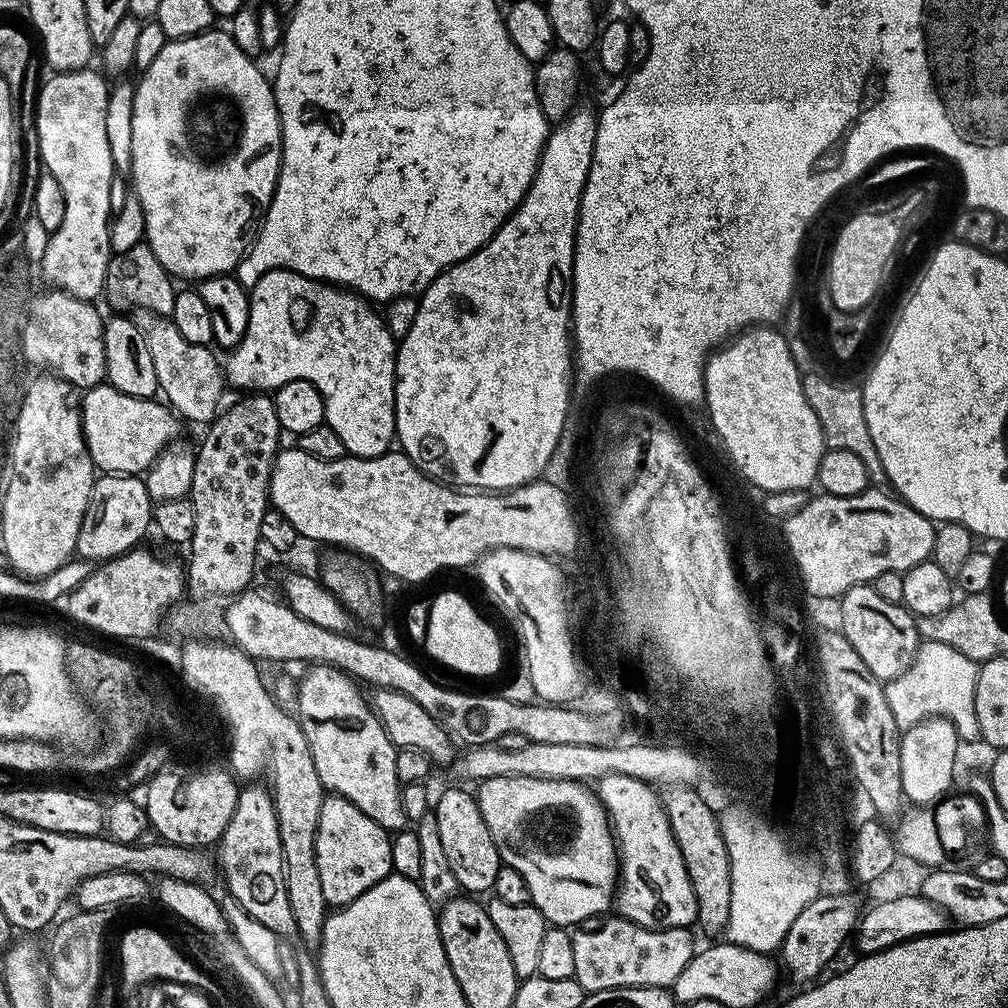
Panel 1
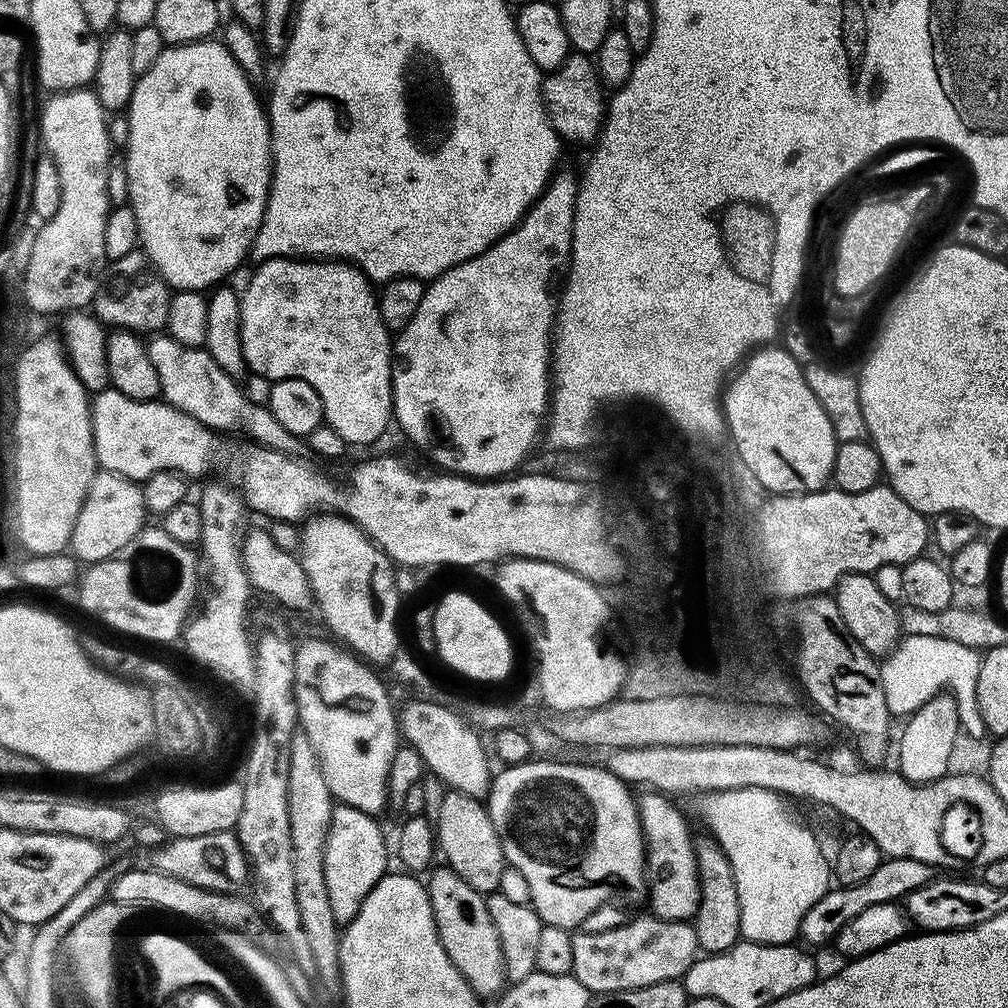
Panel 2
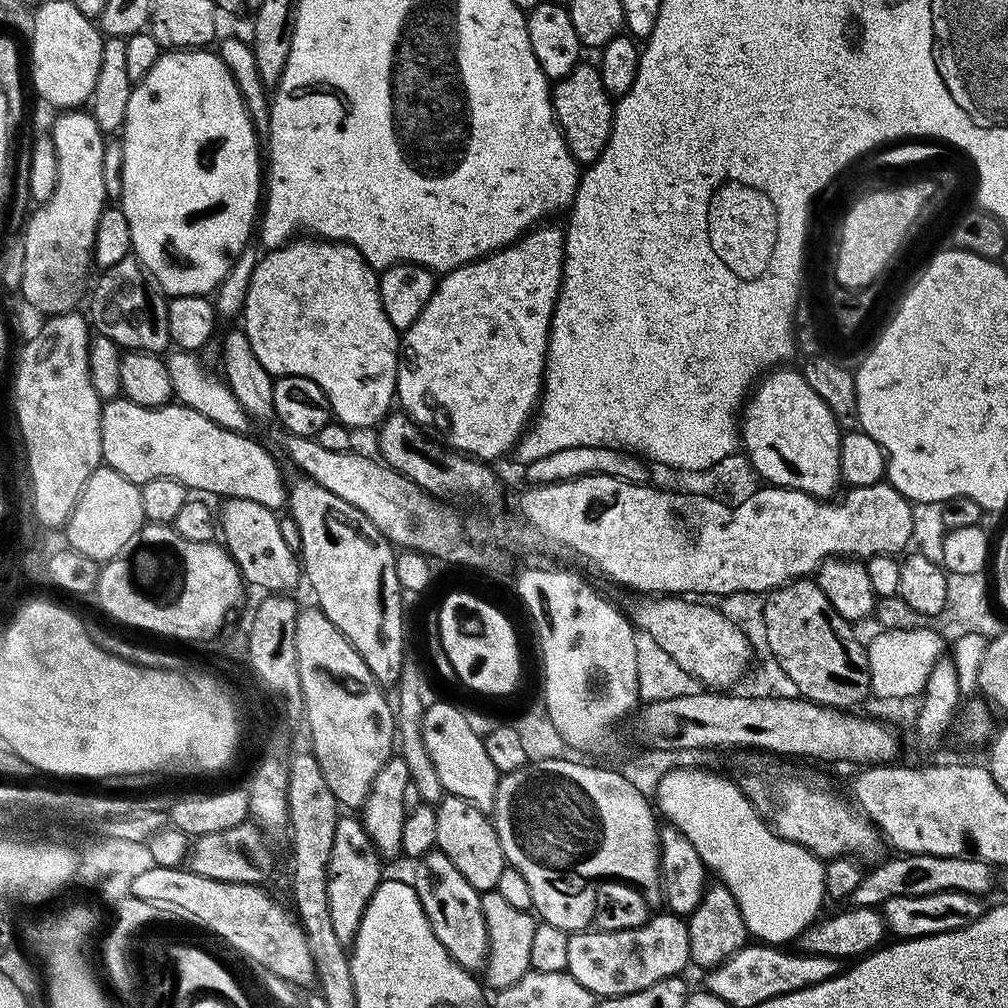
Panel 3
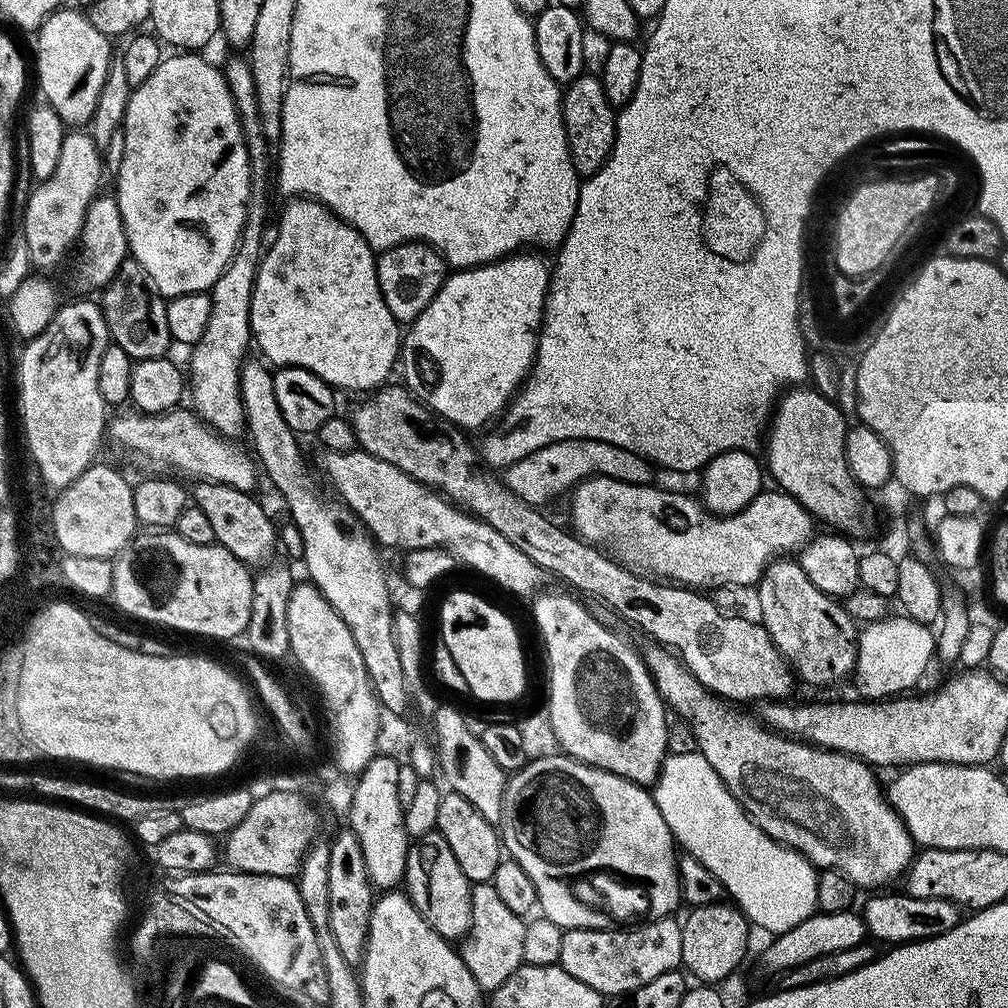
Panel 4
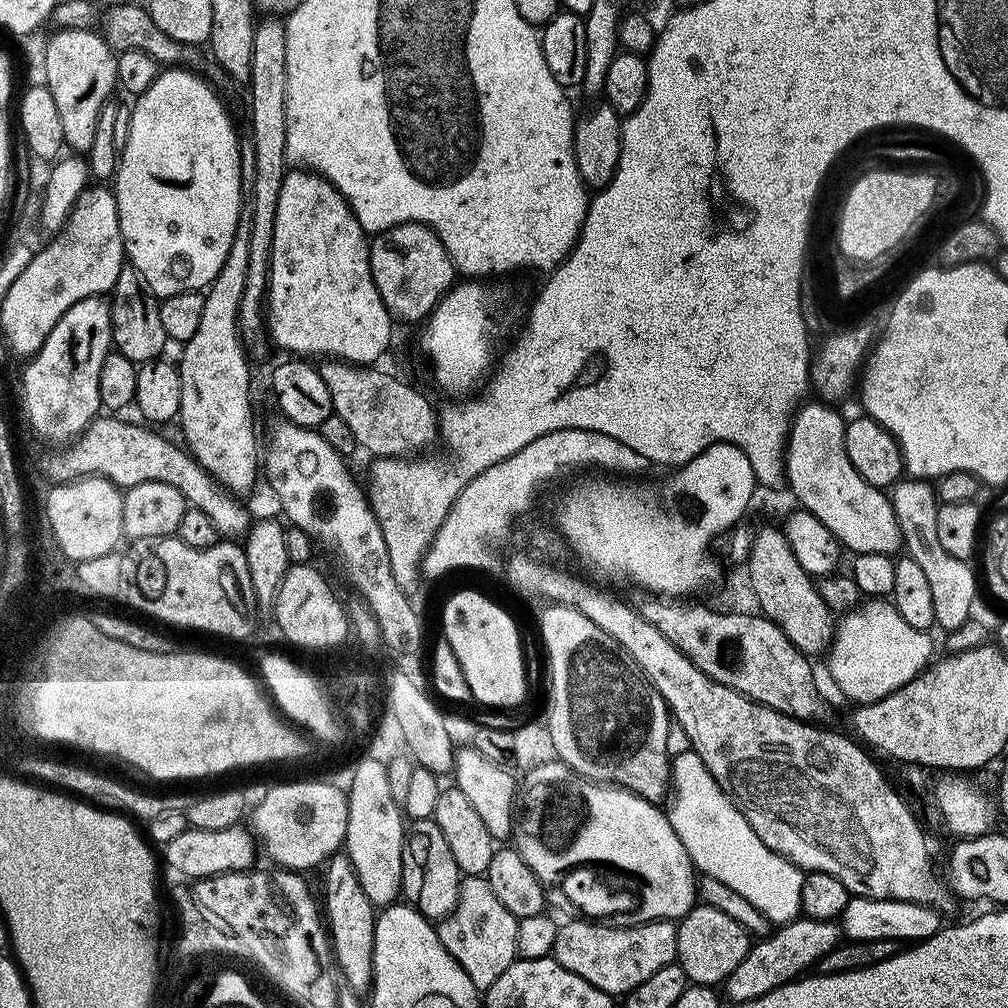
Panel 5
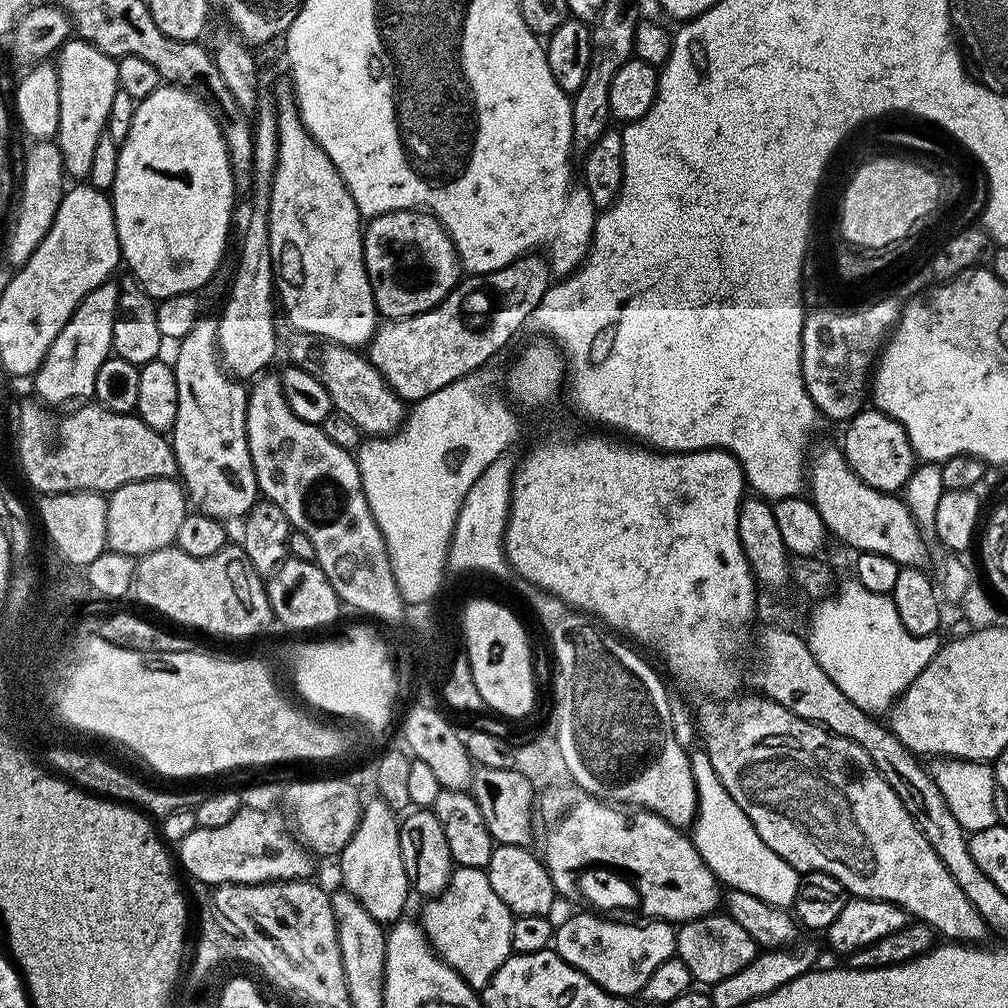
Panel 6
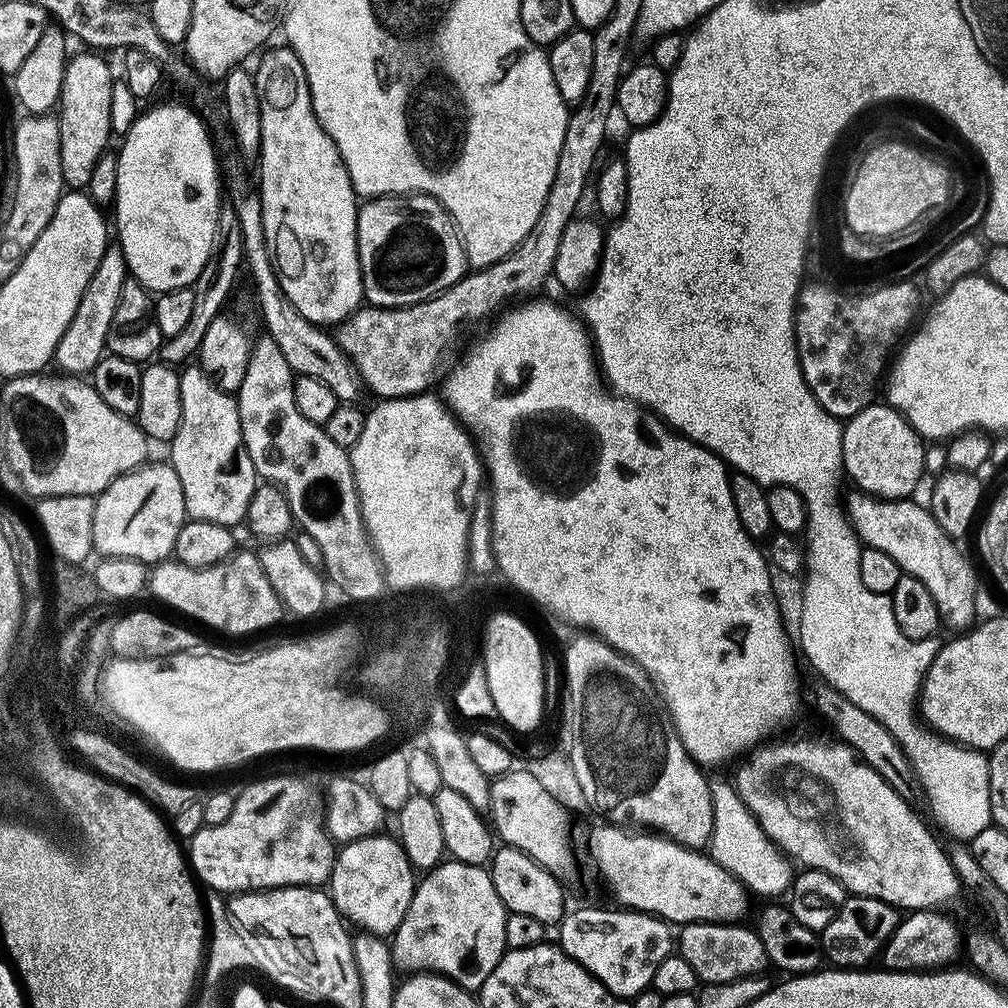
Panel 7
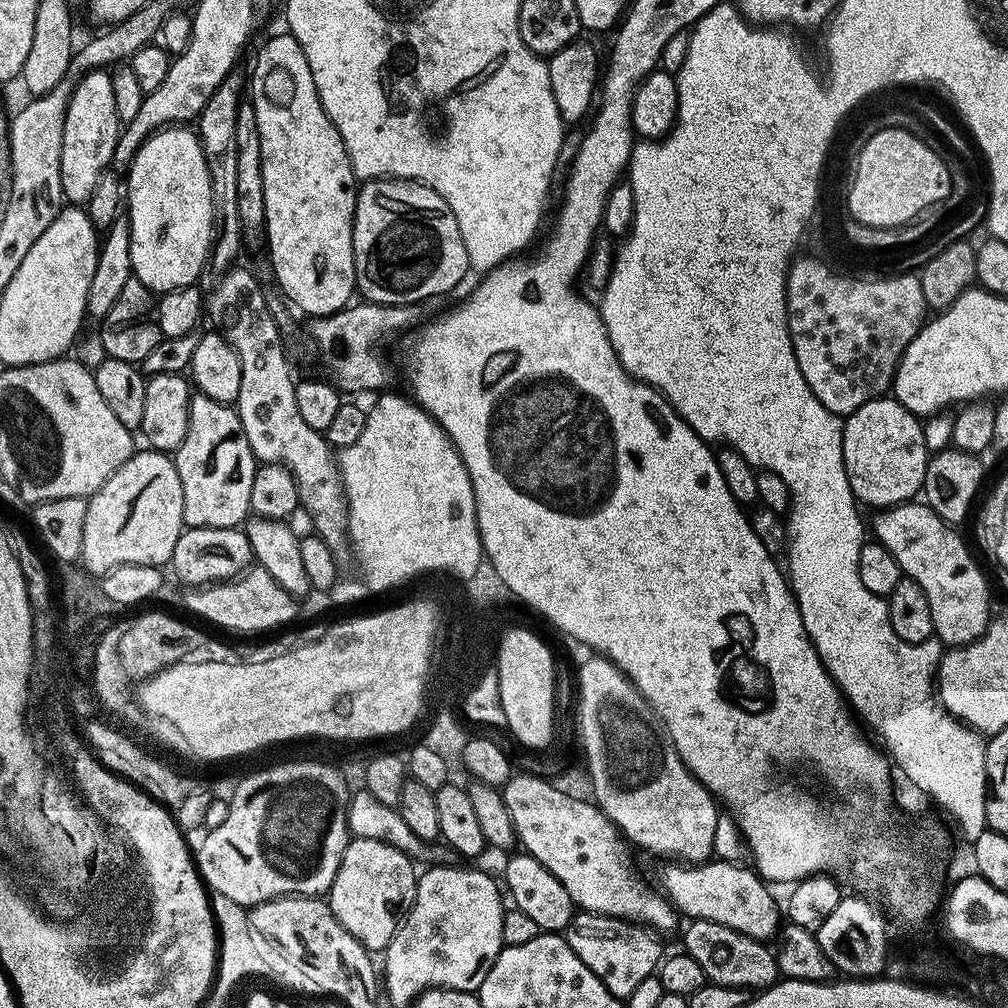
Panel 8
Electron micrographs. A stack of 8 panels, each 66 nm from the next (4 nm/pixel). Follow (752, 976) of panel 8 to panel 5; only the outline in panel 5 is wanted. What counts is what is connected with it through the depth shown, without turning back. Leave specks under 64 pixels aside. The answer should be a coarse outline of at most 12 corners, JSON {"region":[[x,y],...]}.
{"region":[[706,903],[676,924],[676,960],[692,984],[723,985],[750,933]]}

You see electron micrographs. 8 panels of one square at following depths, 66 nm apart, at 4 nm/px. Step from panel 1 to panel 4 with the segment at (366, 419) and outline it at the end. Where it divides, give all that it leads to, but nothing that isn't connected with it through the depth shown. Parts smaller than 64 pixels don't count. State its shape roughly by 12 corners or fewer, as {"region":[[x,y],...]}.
{"region":[[311,198],[280,212],[250,298],[269,365],[389,383],[402,328],[377,253]]}

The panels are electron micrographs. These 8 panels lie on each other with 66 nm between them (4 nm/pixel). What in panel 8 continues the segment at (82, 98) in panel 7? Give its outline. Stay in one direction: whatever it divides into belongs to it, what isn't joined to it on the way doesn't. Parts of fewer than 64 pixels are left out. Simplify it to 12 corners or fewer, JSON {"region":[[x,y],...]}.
{"region":[[107,71],[78,82],[62,130],[62,190],[87,205],[122,125]]}

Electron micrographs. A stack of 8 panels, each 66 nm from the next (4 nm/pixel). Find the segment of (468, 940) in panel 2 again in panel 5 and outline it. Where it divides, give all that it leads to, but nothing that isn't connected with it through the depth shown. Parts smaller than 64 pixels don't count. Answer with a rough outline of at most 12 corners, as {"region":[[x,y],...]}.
{"region":[[435,819],[407,829],[403,895],[433,922],[452,915],[462,873]]}

